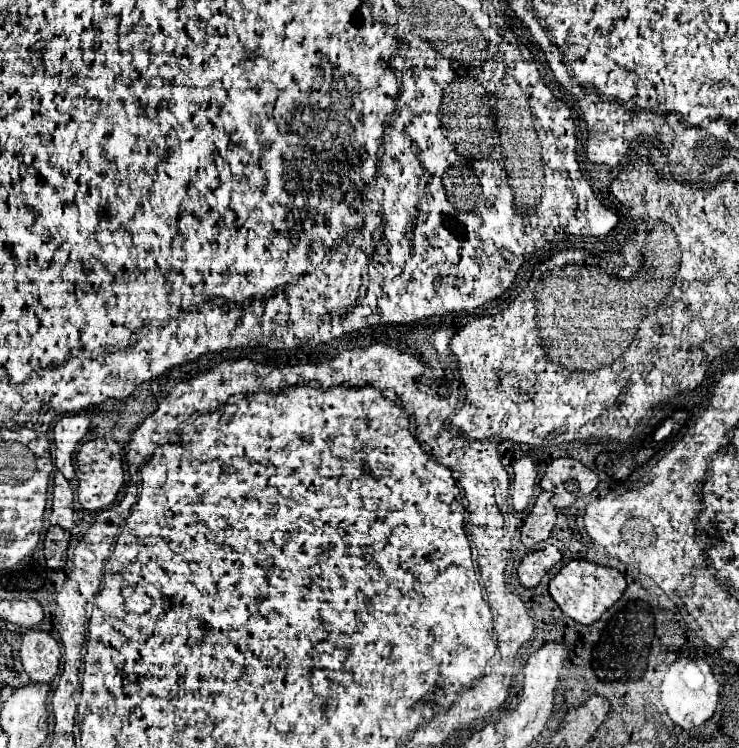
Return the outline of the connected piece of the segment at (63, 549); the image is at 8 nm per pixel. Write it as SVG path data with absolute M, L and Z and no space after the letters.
M49 527L45 537L45 559L51 569L65 569L69 539L71 539L69 531L59 527Z

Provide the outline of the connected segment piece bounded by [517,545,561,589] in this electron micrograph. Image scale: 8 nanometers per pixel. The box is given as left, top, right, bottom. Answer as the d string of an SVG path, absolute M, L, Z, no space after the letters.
M547 545L545 549L537 549L521 561L517 573L519 573L519 583L527 589L533 589L539 585L539 581L545 577L545 573L561 561L561 551L553 545Z

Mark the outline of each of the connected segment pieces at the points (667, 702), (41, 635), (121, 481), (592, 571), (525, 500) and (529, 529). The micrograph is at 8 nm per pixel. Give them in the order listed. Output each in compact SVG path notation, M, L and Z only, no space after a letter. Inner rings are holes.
M699 659L675 661L669 667L669 673L665 675L665 679L661 683L661 701L667 707L667 715L681 729L695 729L695 727L703 725L705 721L709 721L717 709L719 693L721 693L721 685L715 679L715 675L711 673L709 663L699 661ZM681 663L685 663L685 665L681 665Z
M29 631L23 637L21 663L33 683L51 683L59 673L61 649L59 643L45 631Z
M93 439L81 445L77 453L77 499L89 511L99 511L115 503L121 487L125 485L123 461L121 461L121 447L117 441L111 439Z
M569 561L549 583L549 593L555 599L555 603L561 607L565 615L575 619L577 623L583 625L593 625L599 621L599 617L613 605L617 603L623 593L625 593L627 581L625 577L611 567L595 565L589 561Z
M521 457L519 461L515 461L513 465L513 509L523 511L527 509L533 491L535 491L535 479L537 479L537 471L533 465L531 457Z
M543 491L525 519L525 525L521 529L521 543L525 547L535 547L545 541L555 527L555 515L557 511L551 505L551 495Z

